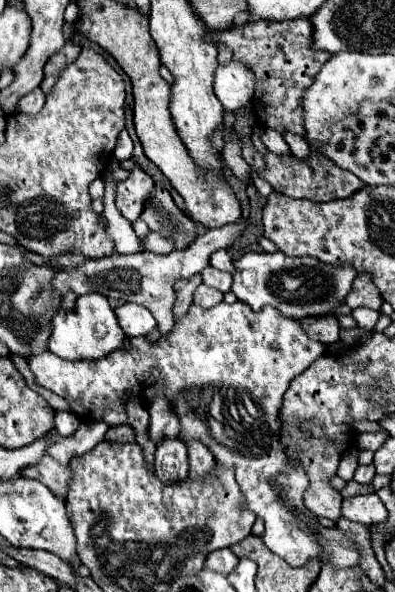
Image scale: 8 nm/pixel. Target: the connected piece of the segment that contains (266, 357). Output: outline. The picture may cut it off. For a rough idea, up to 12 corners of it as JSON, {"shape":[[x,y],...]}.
{"shape":[[190,305],[158,343],[30,357],[74,413],[171,399],[290,567],[358,565],[304,507],[282,395],[326,347],[274,307]]}

